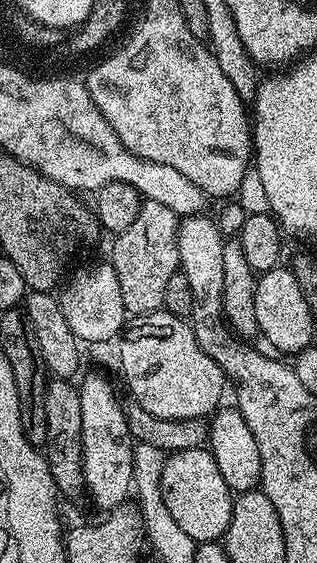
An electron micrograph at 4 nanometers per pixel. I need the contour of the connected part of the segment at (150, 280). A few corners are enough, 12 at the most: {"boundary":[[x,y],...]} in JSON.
{"boundary":[[145,200],[111,261],[126,315],[161,306],[179,216]]}

